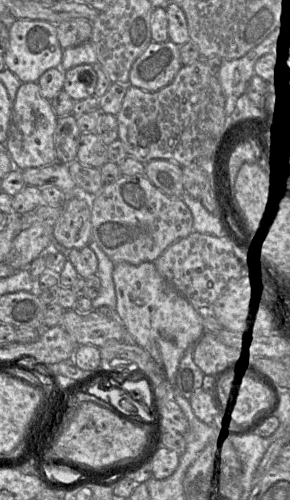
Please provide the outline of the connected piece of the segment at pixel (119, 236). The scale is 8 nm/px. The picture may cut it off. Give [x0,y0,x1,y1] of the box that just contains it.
[53,176,181,309]

